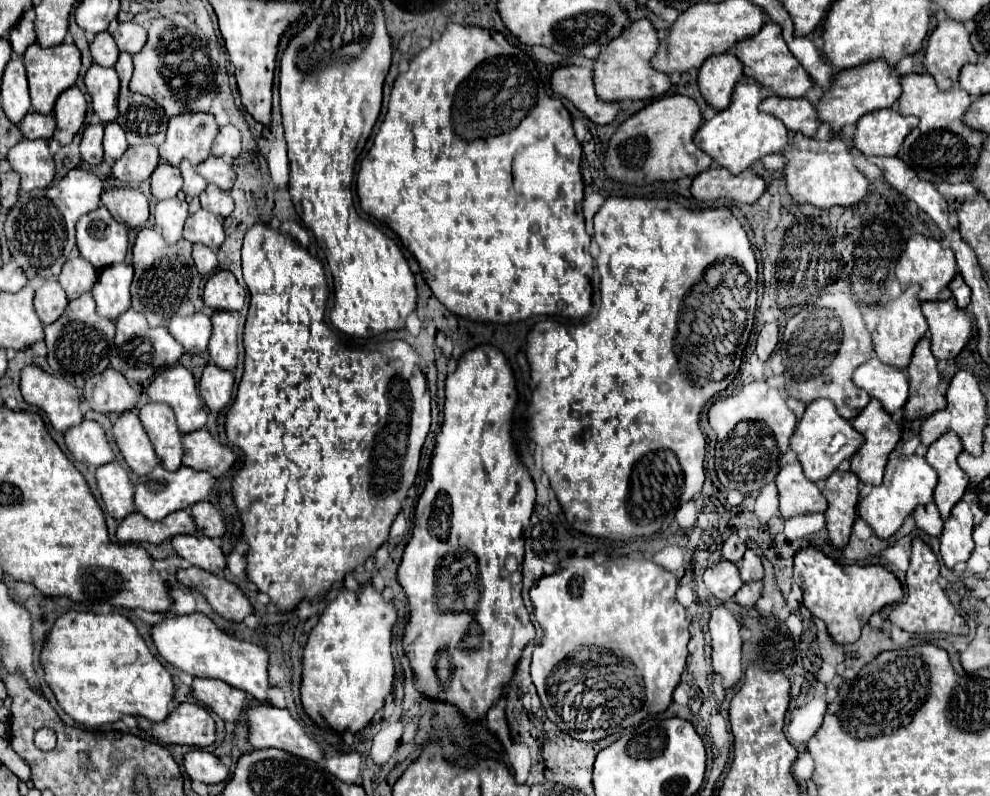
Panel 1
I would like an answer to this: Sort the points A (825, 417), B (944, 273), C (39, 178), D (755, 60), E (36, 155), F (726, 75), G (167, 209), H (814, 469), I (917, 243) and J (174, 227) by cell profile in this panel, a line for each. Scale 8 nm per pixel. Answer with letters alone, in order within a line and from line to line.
A H
B I
C E
D
F
G J

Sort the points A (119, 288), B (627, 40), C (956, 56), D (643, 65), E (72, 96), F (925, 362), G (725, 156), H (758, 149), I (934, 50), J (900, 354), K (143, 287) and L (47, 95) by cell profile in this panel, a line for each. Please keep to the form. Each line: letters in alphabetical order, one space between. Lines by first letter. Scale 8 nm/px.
A
B D
C I
E
F
G H
J
K
L

